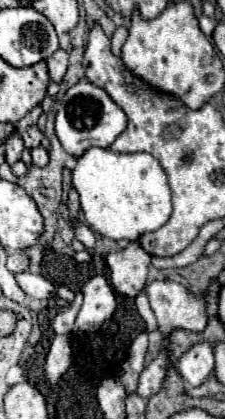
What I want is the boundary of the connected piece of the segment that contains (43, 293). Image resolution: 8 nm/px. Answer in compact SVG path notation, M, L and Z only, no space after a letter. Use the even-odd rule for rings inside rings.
M26 271L26 273L16 275L16 281L24 289L24 293L28 293L28 295L32 295L36 299L52 299L52 301L58 299L56 287L48 279L40 277L40 275L32 275L32 273Z

